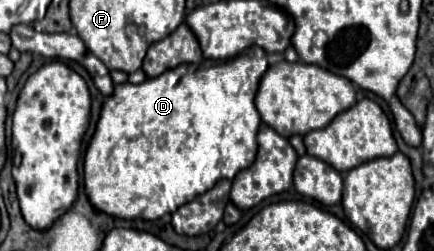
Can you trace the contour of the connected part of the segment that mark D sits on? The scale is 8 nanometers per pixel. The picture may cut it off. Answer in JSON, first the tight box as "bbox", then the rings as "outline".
{"bbox":[83,46,269,220],"outline":[[[251,46],[249,52],[243,52],[237,58],[227,60],[223,64],[179,64],[177,68],[165,70],[161,76],[147,78],[141,84],[129,84],[129,82],[115,84],[113,94],[107,96],[105,102],[103,102],[95,132],[93,132],[93,136],[89,140],[89,146],[85,150],[83,182],[85,182],[85,194],[87,194],[89,202],[99,212],[105,212],[105,214],[121,218],[121,220],[135,220],[135,218],[139,218],[139,220],[159,220],[161,216],[173,214],[179,206],[195,200],[197,196],[205,194],[207,190],[211,190],[217,180],[221,180],[221,178],[233,180],[233,176],[237,172],[241,172],[247,166],[251,166],[251,162],[255,160],[255,154],[257,154],[257,130],[261,126],[261,116],[259,116],[259,112],[255,108],[253,98],[255,98],[259,80],[261,80],[263,72],[267,70],[269,64],[267,64],[267,54],[259,46]]]}

